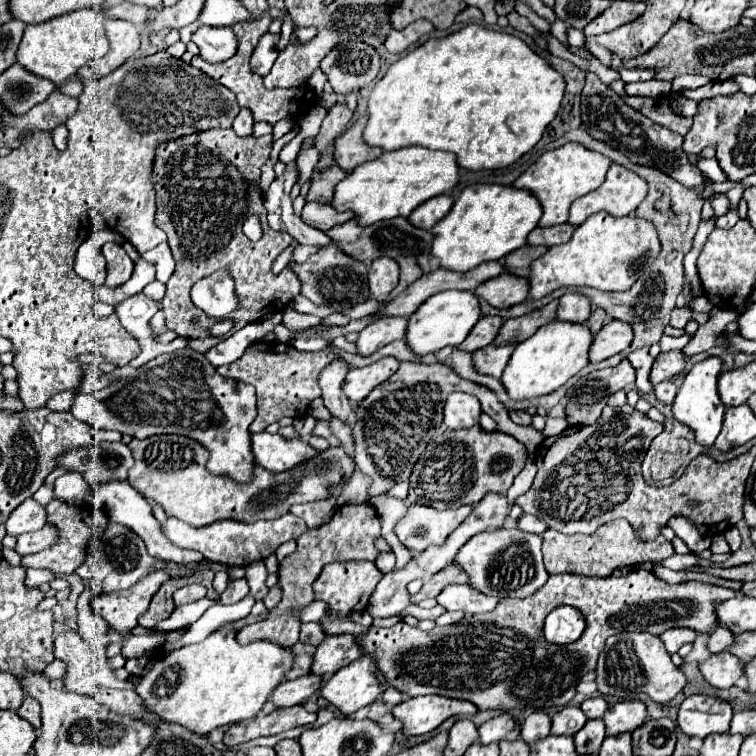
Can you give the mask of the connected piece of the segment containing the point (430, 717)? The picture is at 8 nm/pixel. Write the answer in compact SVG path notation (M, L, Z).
M421 695L401 701L391 709L391 715L403 723L401 733L407 737L429 733L437 729L451 715L461 715L461 713L473 715L477 713L477 707L461 699L449 699L441 695Z

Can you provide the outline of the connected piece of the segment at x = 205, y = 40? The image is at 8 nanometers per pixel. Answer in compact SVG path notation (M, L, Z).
M201 27L195 35L193 41L201 49L201 57L209 63L221 63L233 57L237 51L237 37L231 29L221 29L221 27Z

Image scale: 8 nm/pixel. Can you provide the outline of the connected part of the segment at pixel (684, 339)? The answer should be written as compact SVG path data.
M663 335L661 337L661 341L659 341L659 345L661 345L661 351L673 351L673 349L683 349L687 343L689 343L689 339L692 336L681 335L679 337L669 337L669 335Z

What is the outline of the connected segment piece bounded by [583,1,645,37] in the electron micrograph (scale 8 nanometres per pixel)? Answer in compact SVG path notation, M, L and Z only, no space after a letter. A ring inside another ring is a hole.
M613 1L607 11L603 11L597 19L593 19L585 29L585 37L595 37L601 33L609 33L625 23L635 21L645 11L645 3L633 3L633 1Z

